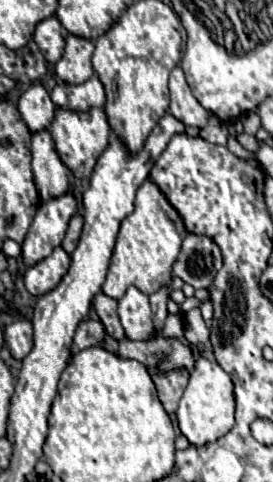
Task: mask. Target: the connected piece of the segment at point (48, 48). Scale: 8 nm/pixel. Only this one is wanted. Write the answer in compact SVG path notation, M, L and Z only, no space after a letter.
M50 16L42 22L36 24L36 32L34 32L34 42L38 44L40 52L44 54L44 58L52 64L56 64L62 56L64 50L64 28L58 22L56 16Z

